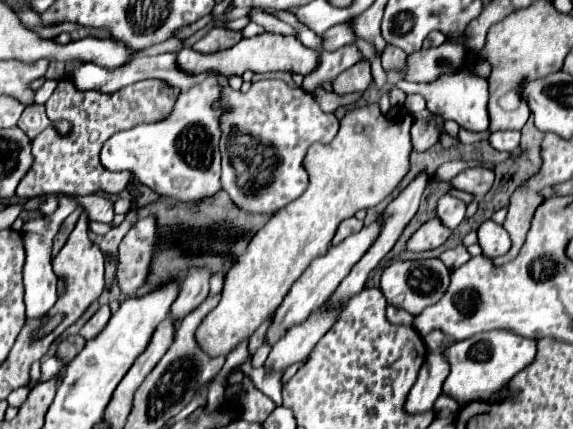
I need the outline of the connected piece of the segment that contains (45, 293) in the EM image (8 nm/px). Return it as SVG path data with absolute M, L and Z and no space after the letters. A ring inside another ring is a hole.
M61 197L59 207L55 213L31 219L23 225L21 235L25 243L25 265L23 265L23 277L25 277L25 305L27 305L27 317L43 317L57 301L57 277L51 269L51 247L53 239L61 227L61 223L79 207L75 199Z

